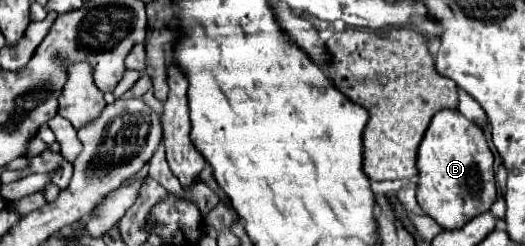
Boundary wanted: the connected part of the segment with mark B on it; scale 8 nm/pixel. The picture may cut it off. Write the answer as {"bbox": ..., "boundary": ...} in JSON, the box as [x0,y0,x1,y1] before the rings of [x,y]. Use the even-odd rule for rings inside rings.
{"bbox":[417,110,497,230],"boundary":[[[439,110],[417,152],[417,202],[443,230],[457,230],[473,216],[491,210],[497,198],[493,154],[483,130],[457,110]]]}

